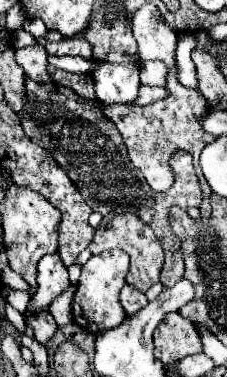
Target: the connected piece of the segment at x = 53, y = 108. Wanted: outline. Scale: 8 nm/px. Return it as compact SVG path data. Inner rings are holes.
M26 79L28 105L26 115L22 117L24 133L42 149L48 149L50 155L64 167L68 177L76 183L78 191L84 195L84 201L102 215L110 211L134 211L146 225L152 227L156 237L162 243L166 253L166 261L160 273L160 281L164 287L174 287L176 281L184 275L184 259L182 259L182 241L174 235L170 227L170 207L200 207L202 191L198 185L198 177L192 167L192 157L182 151L180 155L172 155L172 171L174 185L166 193L156 193L150 189L142 173L130 163L126 145L116 129L116 125L102 115L102 105L84 97L78 97L74 91L56 85L56 83L36 83Z

